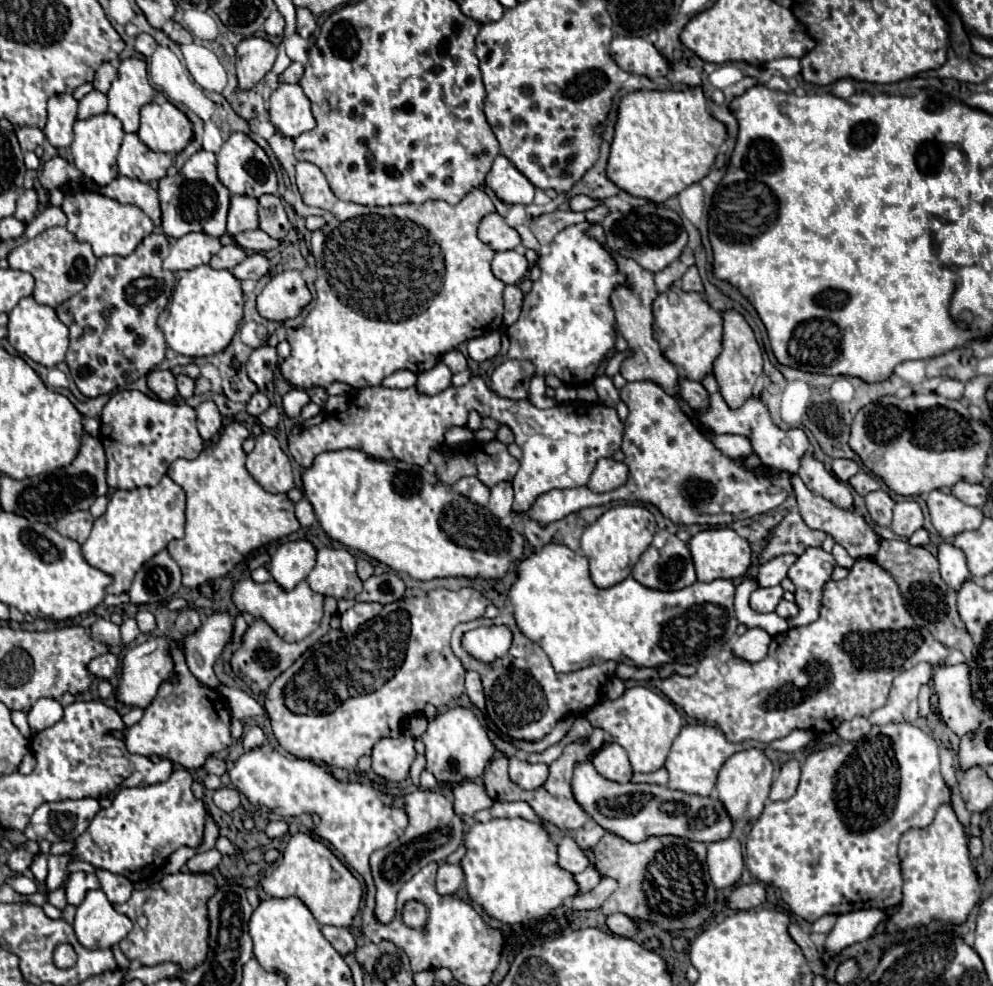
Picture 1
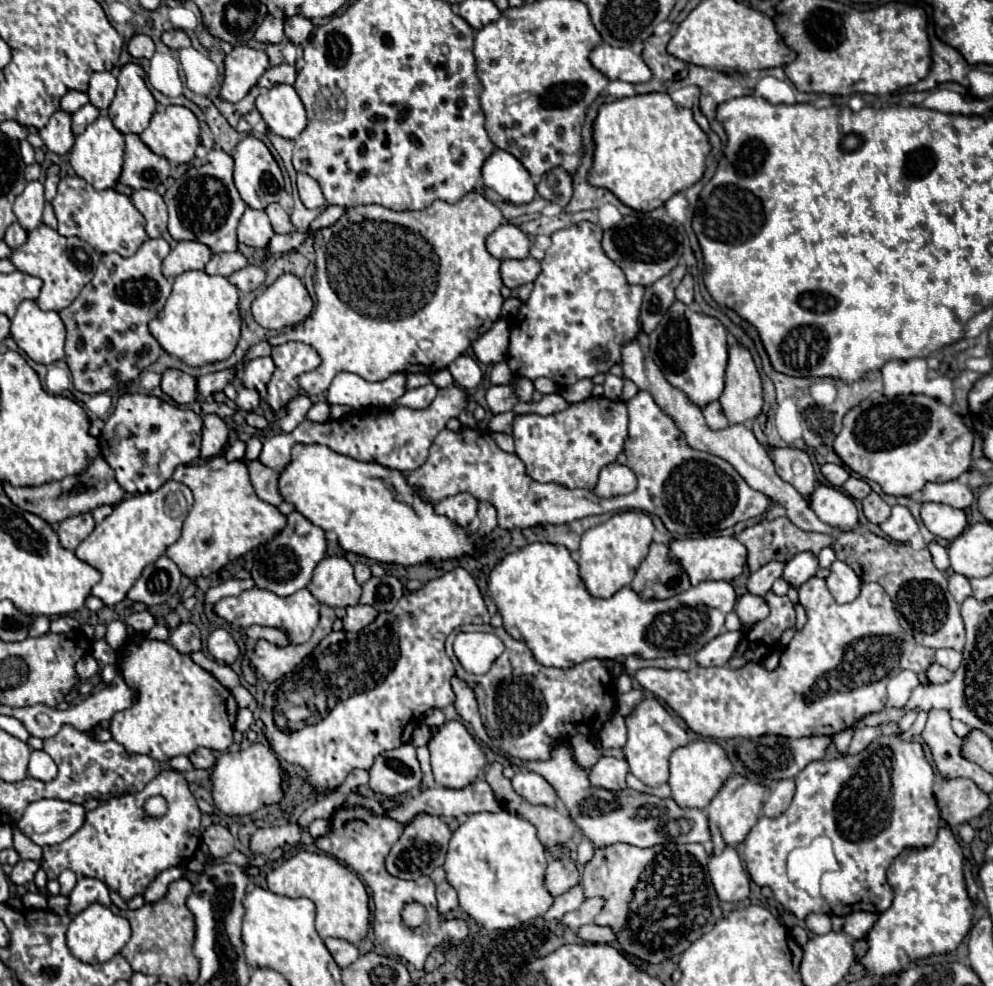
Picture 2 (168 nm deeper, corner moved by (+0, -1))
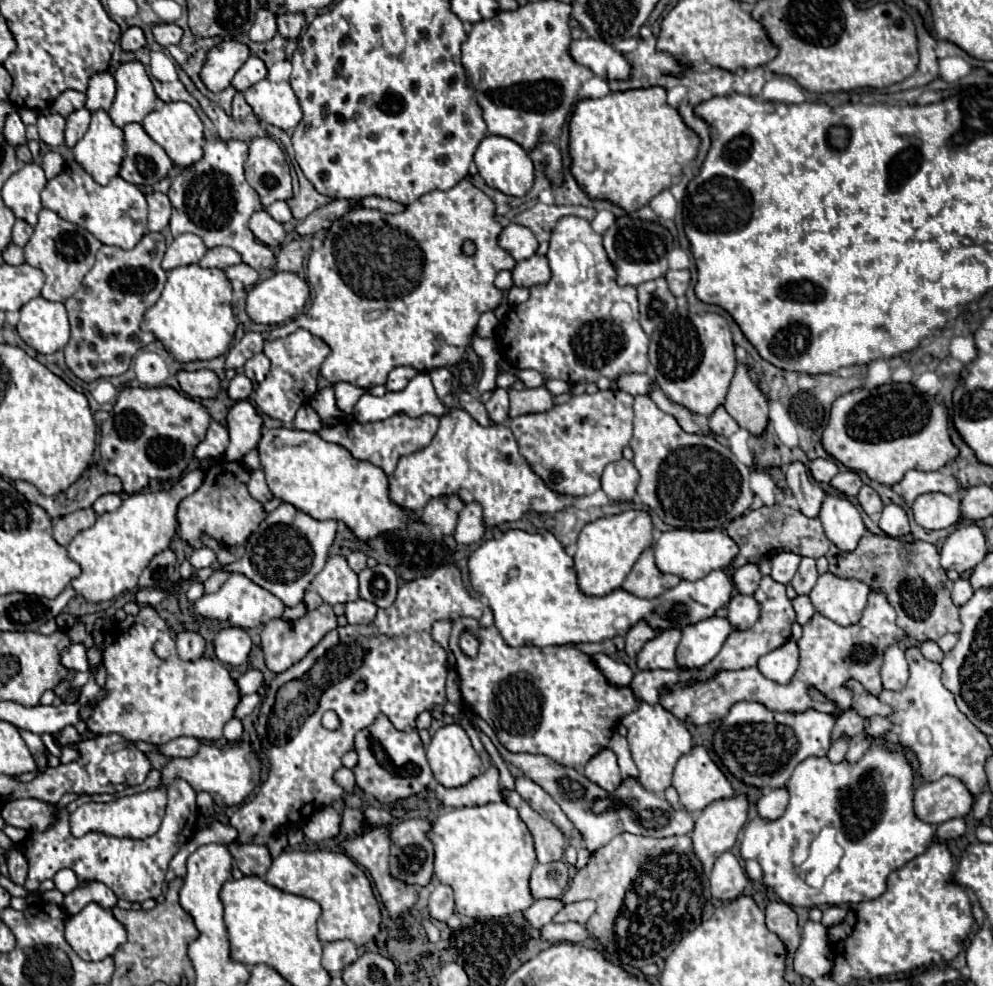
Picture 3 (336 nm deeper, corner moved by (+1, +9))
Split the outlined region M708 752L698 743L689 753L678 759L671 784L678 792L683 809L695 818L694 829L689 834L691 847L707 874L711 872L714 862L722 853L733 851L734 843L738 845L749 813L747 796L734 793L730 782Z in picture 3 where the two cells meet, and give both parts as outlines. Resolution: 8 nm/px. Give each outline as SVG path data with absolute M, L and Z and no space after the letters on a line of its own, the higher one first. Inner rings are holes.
M698 743L689 753L678 759L673 771L671 786L678 792L683 809L686 809L693 817L701 813L710 803L734 797L735 794L730 782L708 752Z
M734 794L734 797L710 803L701 813L694 817L694 829L689 836L694 855L702 863L704 872L709 874L716 859L726 851L733 851L734 847L732 845L734 843L738 845L742 830L748 822L748 813L747 796L745 794Z

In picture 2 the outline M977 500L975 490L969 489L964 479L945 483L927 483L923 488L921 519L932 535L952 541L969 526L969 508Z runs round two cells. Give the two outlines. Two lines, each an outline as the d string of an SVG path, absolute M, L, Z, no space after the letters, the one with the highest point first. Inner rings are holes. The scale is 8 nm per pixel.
M954 479L945 483L927 483L923 488L923 502L933 501L969 511L976 500L976 491L969 489L964 479Z
M924 502L921 506L921 519L932 535L952 541L969 526L969 513L943 503Z

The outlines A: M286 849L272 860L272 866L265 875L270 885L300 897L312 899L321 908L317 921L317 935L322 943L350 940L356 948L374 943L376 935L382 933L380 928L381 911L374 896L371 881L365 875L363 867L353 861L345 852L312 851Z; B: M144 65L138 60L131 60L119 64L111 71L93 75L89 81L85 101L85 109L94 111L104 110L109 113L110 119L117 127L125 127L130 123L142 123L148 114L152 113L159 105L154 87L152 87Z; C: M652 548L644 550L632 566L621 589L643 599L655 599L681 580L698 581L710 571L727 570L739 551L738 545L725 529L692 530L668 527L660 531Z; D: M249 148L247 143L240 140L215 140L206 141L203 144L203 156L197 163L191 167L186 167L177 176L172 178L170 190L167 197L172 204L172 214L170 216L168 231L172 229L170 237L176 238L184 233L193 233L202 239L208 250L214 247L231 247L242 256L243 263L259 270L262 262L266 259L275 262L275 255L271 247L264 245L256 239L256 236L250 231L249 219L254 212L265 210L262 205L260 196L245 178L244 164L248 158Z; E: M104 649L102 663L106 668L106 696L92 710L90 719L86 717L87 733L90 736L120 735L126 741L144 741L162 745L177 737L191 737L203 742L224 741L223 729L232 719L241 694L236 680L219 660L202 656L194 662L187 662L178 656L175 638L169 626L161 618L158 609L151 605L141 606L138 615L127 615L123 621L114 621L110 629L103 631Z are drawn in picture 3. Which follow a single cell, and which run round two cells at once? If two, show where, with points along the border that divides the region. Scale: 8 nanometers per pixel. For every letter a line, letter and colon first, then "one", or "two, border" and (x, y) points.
A: one
B: two, border (112, 70), (115, 82), (115, 95), (107, 111)
C: two, border (652, 548), (655, 564), (663, 572), (675, 574), (680, 580)
D: one
E: one

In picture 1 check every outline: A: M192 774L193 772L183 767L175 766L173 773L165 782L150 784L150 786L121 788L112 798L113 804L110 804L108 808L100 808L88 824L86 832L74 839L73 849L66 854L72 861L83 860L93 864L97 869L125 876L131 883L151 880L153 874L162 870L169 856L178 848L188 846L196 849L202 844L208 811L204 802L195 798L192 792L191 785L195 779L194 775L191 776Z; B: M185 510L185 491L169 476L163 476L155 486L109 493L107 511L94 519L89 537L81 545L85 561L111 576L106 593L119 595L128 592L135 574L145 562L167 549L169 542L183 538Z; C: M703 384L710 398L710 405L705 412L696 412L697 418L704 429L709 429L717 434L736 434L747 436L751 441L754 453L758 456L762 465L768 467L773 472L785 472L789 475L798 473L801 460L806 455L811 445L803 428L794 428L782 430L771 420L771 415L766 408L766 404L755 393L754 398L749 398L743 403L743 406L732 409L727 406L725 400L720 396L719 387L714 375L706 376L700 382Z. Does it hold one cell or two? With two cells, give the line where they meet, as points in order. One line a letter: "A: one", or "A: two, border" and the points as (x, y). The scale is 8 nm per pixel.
A: one
B: one
C: one

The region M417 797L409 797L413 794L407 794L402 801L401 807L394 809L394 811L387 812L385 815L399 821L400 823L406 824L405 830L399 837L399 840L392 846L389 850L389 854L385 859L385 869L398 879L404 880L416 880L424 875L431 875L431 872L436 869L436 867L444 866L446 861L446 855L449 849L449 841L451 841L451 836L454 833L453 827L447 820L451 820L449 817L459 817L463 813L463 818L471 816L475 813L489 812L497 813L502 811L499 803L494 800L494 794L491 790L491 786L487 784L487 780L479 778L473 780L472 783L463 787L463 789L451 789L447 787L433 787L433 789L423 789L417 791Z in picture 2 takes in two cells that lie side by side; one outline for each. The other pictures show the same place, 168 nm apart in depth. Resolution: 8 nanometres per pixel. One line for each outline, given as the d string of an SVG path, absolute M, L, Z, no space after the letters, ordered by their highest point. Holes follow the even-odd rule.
M479 778L473 780L472 783L463 787L463 789L451 789L447 787L433 787L433 789L423 789L417 791L417 797L409 797L413 794L407 794L402 801L401 807L394 809L394 811L387 812L385 815L399 821L400 823L408 823L412 821L418 813L430 813L430 815L437 815L447 820L449 817L459 817L463 813L463 818L471 816L475 813L489 812L497 813L502 811L499 803L494 800L494 794L491 786L487 784L487 780Z
M418 813L412 821L406 823L405 830L399 840L389 850L385 859L385 869L398 879L416 880L424 875L431 875L436 867L444 866L449 849L449 841L454 833L449 821L430 813Z

